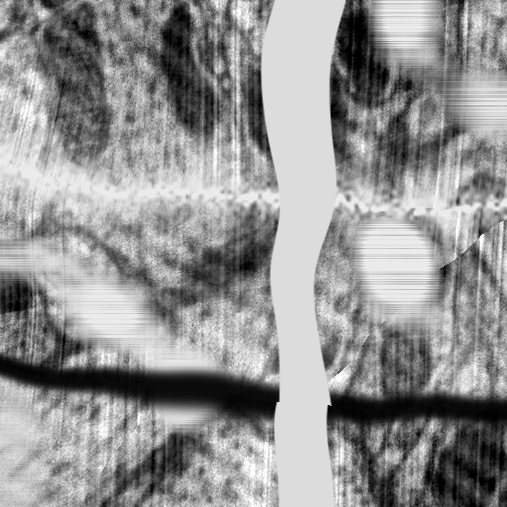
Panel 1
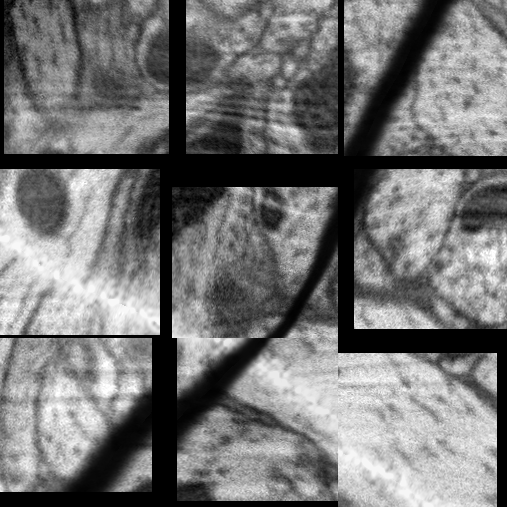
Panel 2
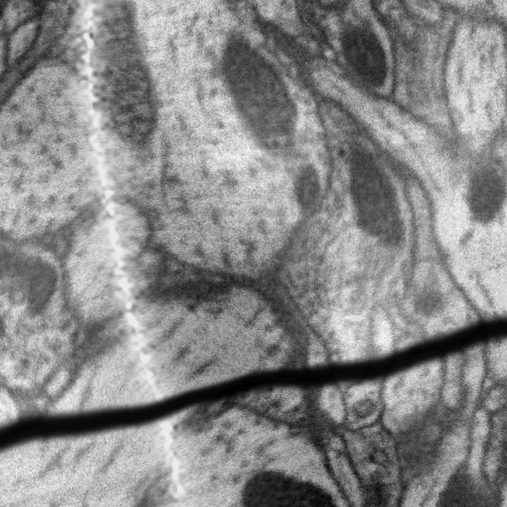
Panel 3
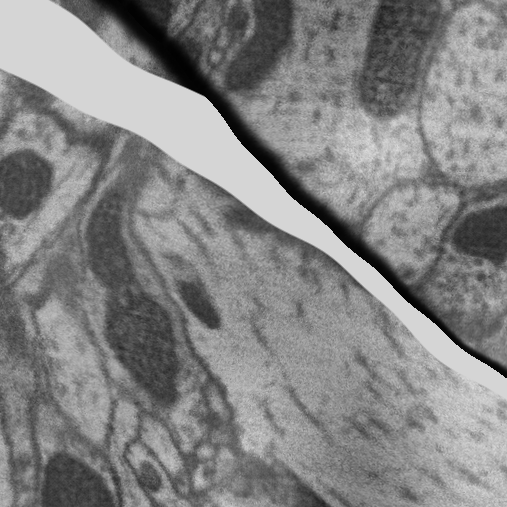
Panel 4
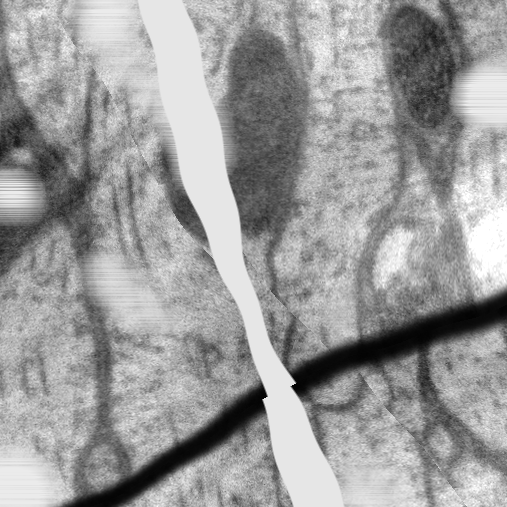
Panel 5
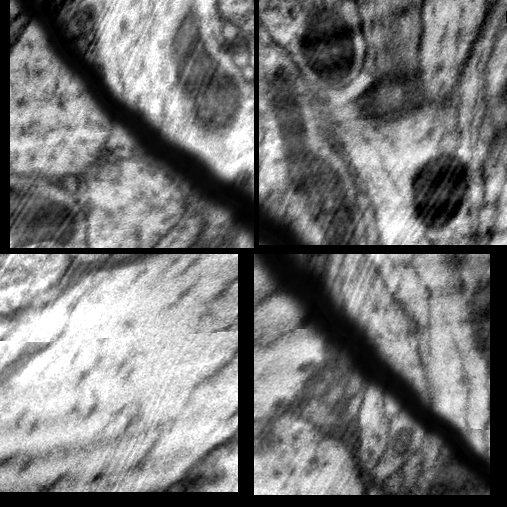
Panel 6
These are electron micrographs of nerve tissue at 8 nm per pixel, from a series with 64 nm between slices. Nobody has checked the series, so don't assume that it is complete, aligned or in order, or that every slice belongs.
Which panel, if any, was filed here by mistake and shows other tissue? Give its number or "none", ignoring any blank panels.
5

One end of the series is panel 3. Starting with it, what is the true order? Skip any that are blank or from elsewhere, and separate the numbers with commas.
3, 2, 6, 1, 4

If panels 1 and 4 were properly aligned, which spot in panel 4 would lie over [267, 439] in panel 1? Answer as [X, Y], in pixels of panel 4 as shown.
[234, 500]

